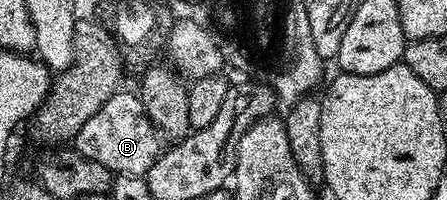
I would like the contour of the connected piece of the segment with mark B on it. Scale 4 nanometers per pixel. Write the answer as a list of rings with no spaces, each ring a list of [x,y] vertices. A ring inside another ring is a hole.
[[[119,91],[84,127],[80,127],[76,138],[77,152],[82,156],[92,159],[96,163],[104,163],[111,174],[130,173],[134,177],[141,177],[156,163],[160,152],[160,134],[153,123],[149,121],[148,115],[142,106],[138,95]]]

